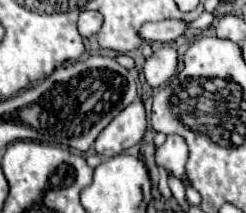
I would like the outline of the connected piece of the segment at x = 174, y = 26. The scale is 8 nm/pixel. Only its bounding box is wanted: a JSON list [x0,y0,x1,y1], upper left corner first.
[141,19,189,43]

